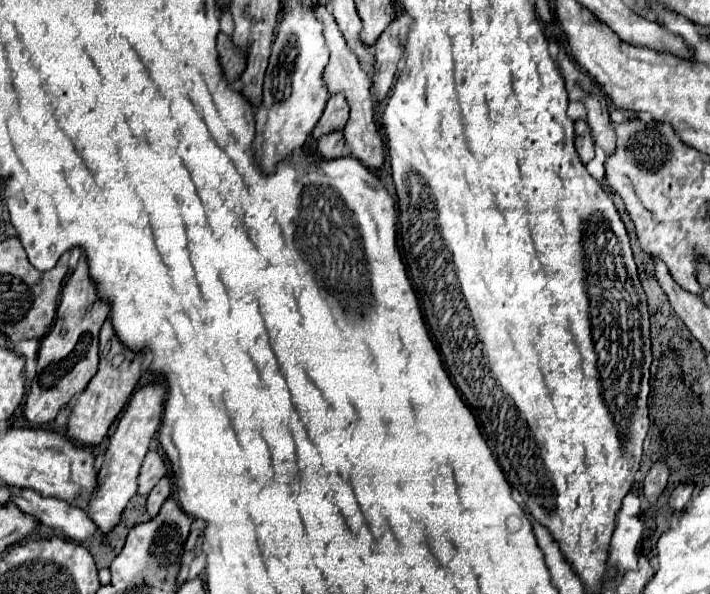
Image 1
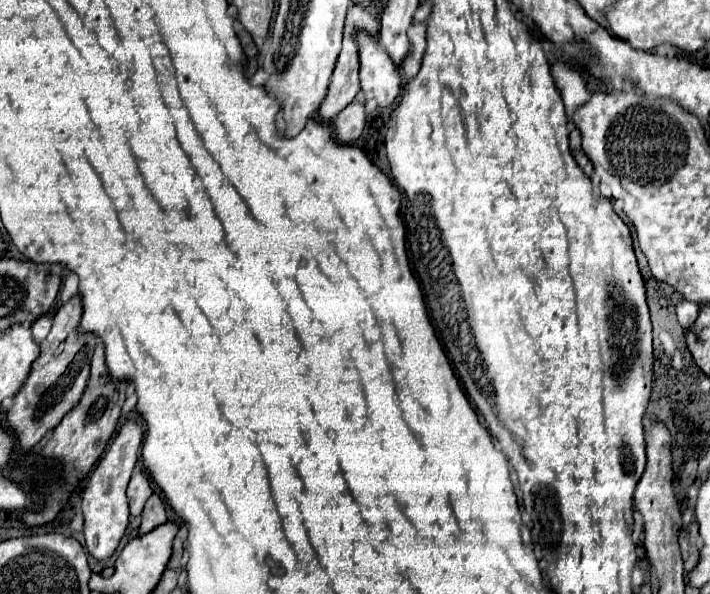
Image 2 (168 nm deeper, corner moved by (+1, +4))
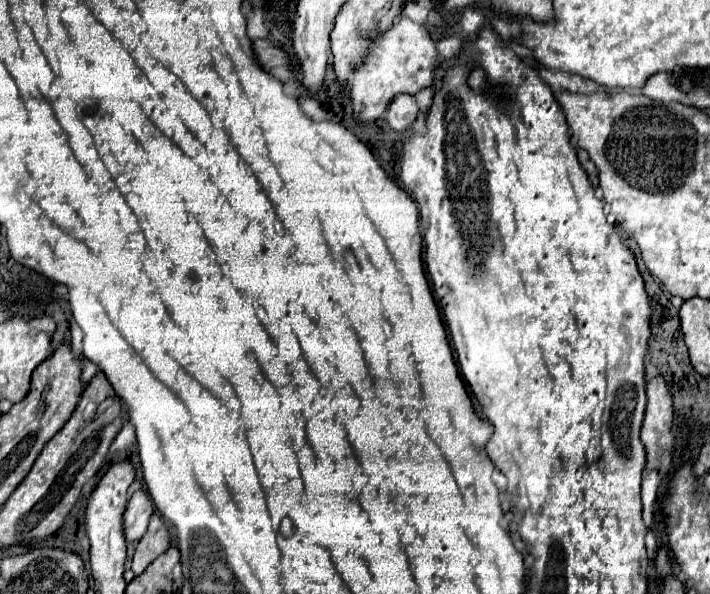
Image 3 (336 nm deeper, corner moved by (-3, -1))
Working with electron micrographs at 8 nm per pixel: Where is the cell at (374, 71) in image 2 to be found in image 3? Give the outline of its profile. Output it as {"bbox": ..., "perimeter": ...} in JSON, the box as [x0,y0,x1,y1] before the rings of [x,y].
{"bbox":[386,96,418,132],"perimeter":[[[398,96],[392,100],[388,112],[386,112],[386,122],[396,130],[396,132],[404,132],[410,128],[410,124],[416,120],[418,116],[418,104],[414,100],[414,96]]]}

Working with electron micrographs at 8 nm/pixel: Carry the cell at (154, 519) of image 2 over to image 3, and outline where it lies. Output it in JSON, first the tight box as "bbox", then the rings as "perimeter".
{"bbox":[132,514,170,576],"perimeter":[[[154,514],[150,518],[150,526],[148,526],[144,538],[136,546],[136,554],[134,554],[134,562],[132,562],[132,572],[136,576],[140,576],[150,562],[154,562],[160,554],[166,552],[168,546],[170,546],[168,530],[166,530],[164,522],[160,520],[160,516]]]}

